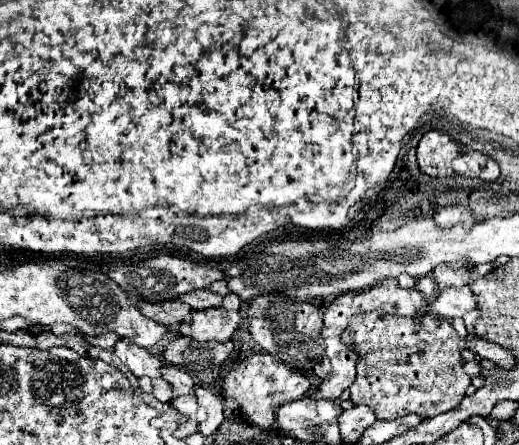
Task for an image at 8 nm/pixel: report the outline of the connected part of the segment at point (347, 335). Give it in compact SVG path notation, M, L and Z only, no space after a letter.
M382 310L356 314L340 338L348 350L358 354L358 376L348 388L350 400L370 406L380 420L400 418L410 412L422 414L422 418L450 412L462 402L470 386L470 378L462 368L456 330L432 312L424 316L420 326L412 318L384 314Z

